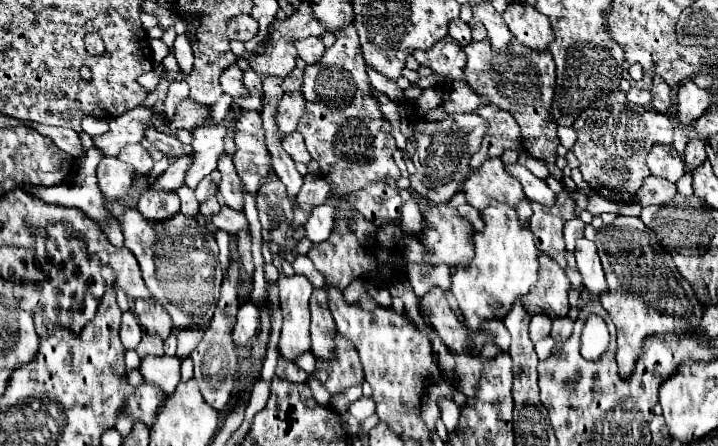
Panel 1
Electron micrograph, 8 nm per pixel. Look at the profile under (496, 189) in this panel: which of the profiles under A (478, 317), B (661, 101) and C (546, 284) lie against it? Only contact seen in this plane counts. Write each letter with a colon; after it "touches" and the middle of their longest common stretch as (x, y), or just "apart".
A: touches (498, 202)
B: apart
C: apart

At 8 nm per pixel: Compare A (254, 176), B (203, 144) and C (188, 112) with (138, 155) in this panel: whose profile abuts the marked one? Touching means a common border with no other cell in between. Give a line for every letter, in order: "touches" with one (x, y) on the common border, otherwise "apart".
A: apart
B: apart
C: apart

